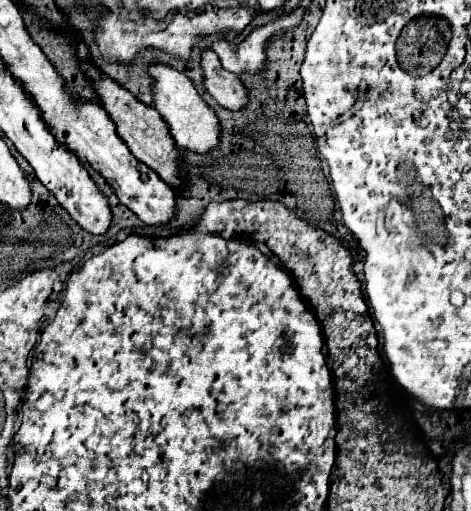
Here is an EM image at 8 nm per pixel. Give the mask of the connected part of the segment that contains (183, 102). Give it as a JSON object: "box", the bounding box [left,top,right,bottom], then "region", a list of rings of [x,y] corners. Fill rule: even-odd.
{"box":[149,65,221,155],"region":[[[151,65],[149,73],[153,79],[153,91],[155,91],[155,101],[153,101],[155,105],[153,107],[167,121],[177,145],[183,149],[189,149],[193,153],[201,153],[201,155],[217,149],[219,137],[221,137],[219,119],[217,119],[215,111],[199,97],[191,79],[185,77],[183,73],[177,73],[175,69],[171,69],[167,65]]]}

